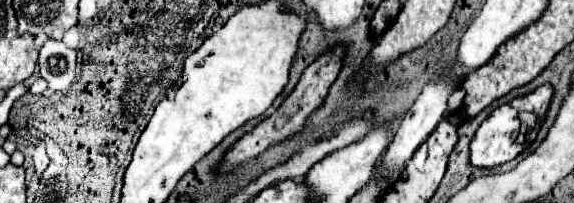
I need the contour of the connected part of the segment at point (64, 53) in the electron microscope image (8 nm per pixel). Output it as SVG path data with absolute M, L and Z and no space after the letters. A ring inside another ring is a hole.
M48 39L40 49L38 69L42 79L48 81L48 89L68 91L74 83L76 51L66 47L62 41Z

